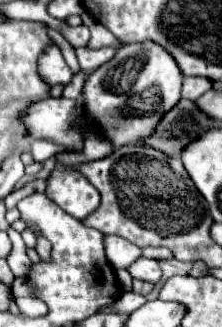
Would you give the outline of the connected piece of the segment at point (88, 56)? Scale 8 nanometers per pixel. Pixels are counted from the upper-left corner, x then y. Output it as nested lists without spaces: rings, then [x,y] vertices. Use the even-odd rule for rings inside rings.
[[[101,47],[101,49],[75,49],[81,69],[97,69],[97,67],[113,59],[117,53],[115,47]]]

